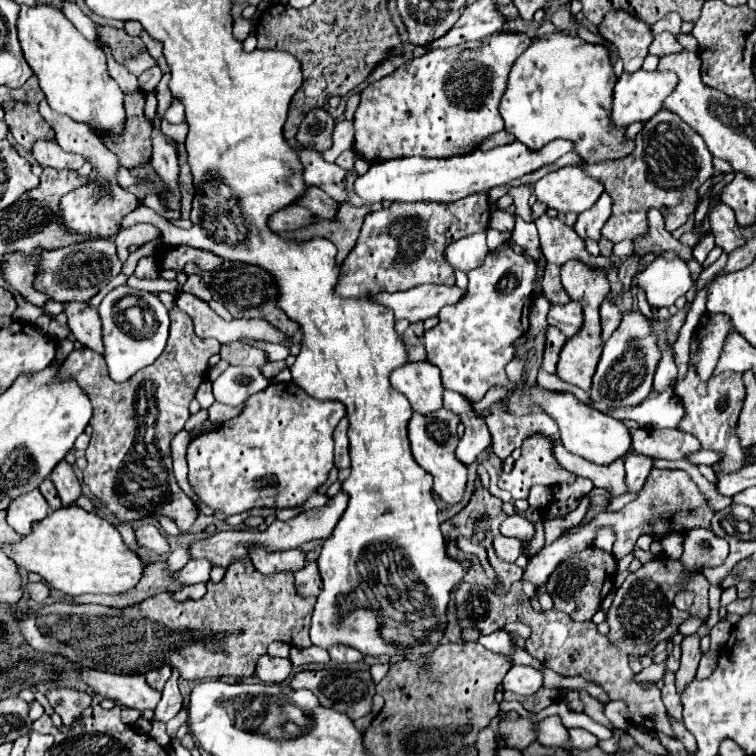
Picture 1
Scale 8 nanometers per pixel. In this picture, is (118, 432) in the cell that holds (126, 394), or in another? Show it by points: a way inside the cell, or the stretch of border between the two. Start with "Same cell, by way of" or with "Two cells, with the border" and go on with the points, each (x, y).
Same cell, by way of (127, 413)

